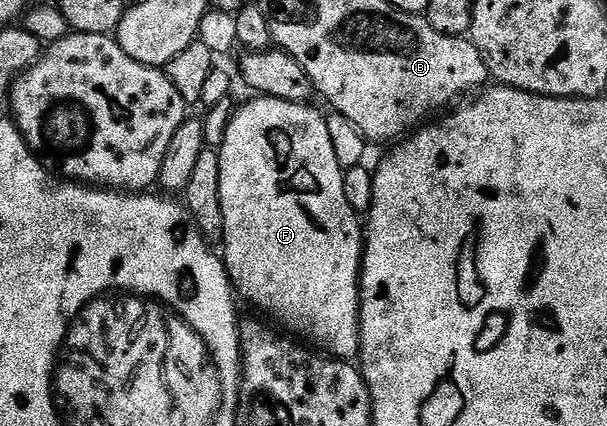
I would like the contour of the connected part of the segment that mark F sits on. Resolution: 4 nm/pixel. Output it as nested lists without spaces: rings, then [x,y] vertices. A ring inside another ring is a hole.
[[[269,95],[252,97],[249,103],[235,108],[232,120],[226,129],[226,137],[218,150],[220,153],[222,221],[224,222],[222,258],[228,269],[228,278],[231,279],[232,286],[238,292],[239,298],[243,302],[245,299],[246,302],[253,303],[258,310],[273,315],[281,323],[279,326],[285,332],[291,333],[301,340],[309,339],[309,341],[304,341],[311,344],[313,348],[319,349],[323,354],[333,359],[355,360],[360,354],[360,265],[364,261],[365,228],[362,226],[361,216],[356,213],[354,208],[350,207],[344,184],[345,168],[338,165],[334,144],[330,142],[327,118],[323,114],[320,116],[308,103],[282,101]]]

